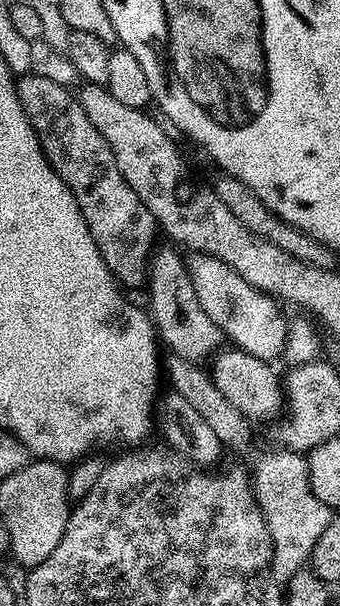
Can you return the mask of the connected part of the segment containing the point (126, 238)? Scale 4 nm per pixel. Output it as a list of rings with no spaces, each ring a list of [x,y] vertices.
[[[36,74],[19,76],[16,92],[42,145],[46,161],[54,173],[62,177],[66,189],[74,193],[74,201],[78,201],[78,209],[90,229],[90,237],[94,237],[102,253],[102,261],[106,261],[117,283],[125,288],[143,288],[148,278],[148,260],[157,246],[156,219],[150,209],[142,205],[138,193],[126,185],[126,177],[122,177],[106,137],[90,125],[90,117],[86,117],[79,98],[73,92],[71,95],[62,84],[55,83],[50,76]]]

